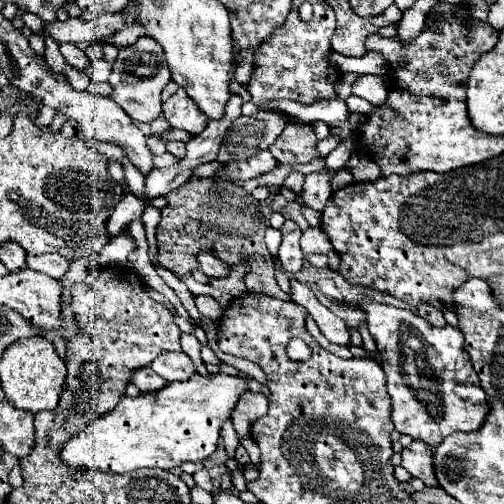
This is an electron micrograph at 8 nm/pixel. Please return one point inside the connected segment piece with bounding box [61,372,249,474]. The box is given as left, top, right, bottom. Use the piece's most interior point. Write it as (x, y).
(180, 423)

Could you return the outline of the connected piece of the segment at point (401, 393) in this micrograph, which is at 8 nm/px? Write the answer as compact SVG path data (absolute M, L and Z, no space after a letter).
M367 296L359 302L359 308L367 314L369 332L377 344L377 350L383 356L381 366L387 374L387 388L389 388L389 394L393 400L391 420L395 424L395 430L399 430L401 434L407 434L411 438L419 438L431 446L437 446L455 430L473 432L483 424L485 412L489 412L487 394L481 388L477 372L473 370L473 364L469 360L469 354L463 348L463 338L461 338L459 328L455 328L451 324L437 328L437 326L429 324L427 320L423 320L421 316L413 314L411 310L401 310L401 308L395 308L389 304L381 304Z

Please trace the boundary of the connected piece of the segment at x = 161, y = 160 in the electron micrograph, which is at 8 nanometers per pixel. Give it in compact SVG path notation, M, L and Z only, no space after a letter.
M165 152L165 154L161 154L161 156L155 156L155 158L153 158L153 164L155 164L155 168L179 166L179 162L181 162L181 158L177 158L177 156L169 154L169 152Z

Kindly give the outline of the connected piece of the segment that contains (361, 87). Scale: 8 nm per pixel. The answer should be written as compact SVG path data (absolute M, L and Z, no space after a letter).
M359 76L353 86L353 94L379 106L385 102L385 96L389 94L389 86L385 76Z

